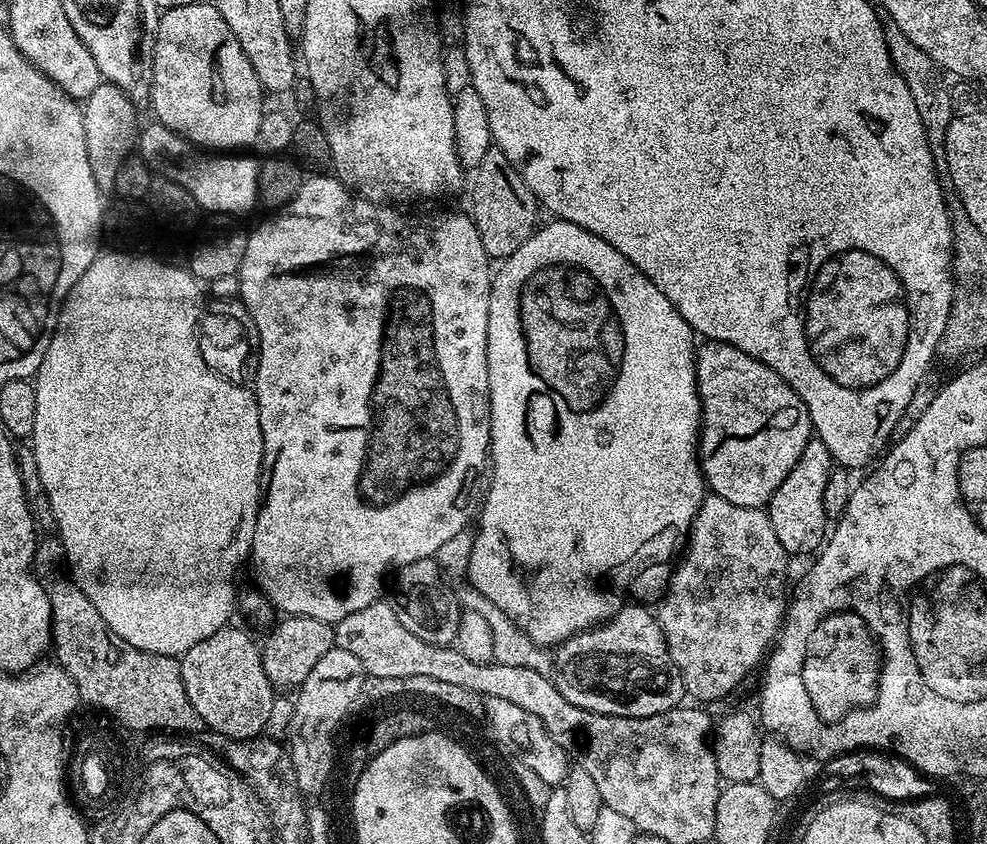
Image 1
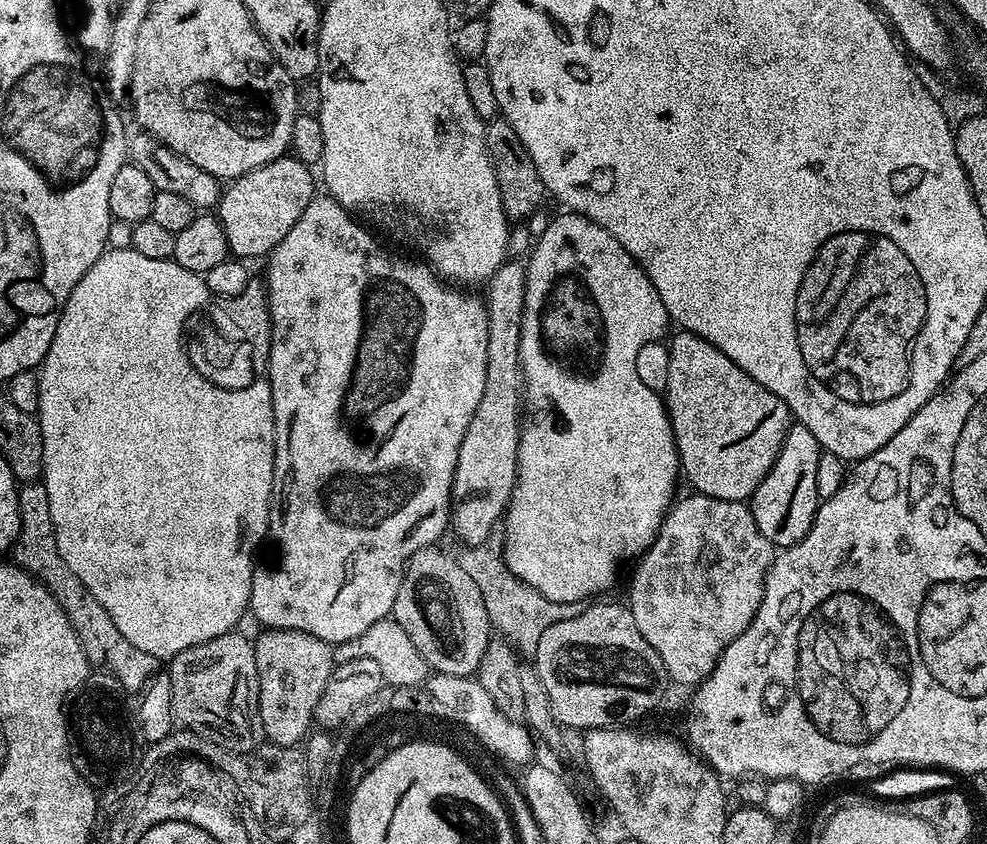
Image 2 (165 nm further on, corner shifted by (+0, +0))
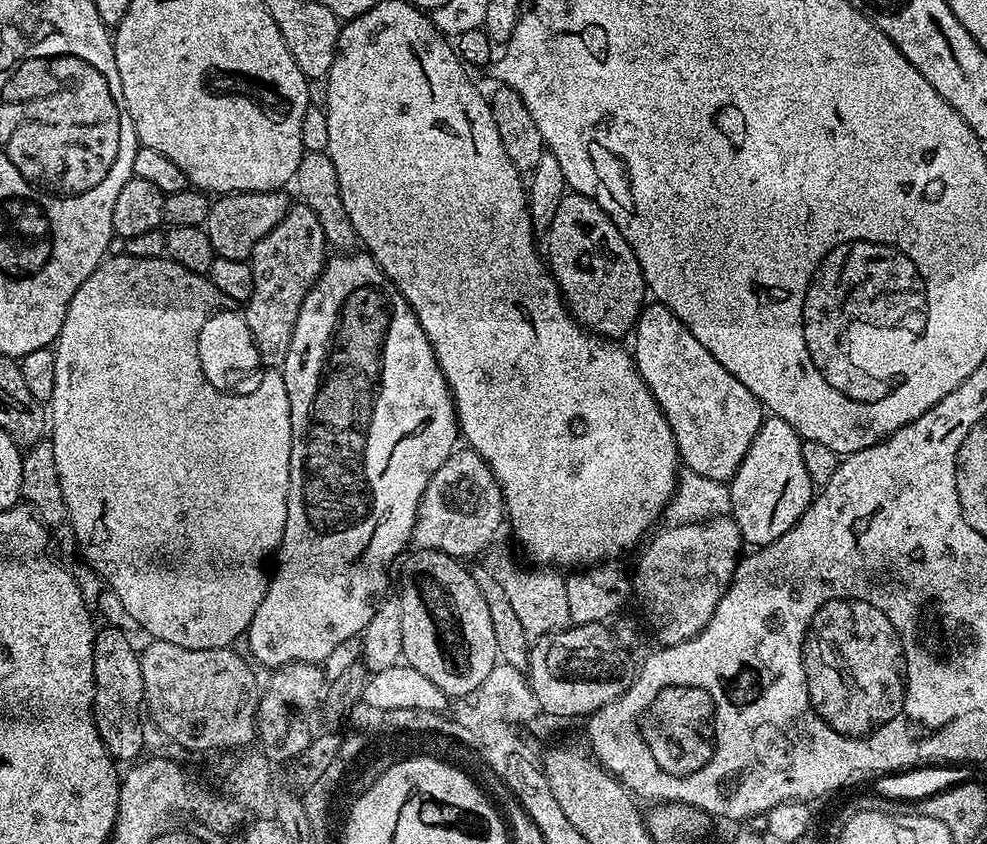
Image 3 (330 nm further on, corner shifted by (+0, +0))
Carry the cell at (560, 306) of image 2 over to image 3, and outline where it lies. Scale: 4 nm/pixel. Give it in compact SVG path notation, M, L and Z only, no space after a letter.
M569 191L554 213L554 222L547 230L546 239L548 239L546 263L576 323L601 338L624 338L620 336L626 335L627 332L629 335L640 317L641 308L646 303L644 271L640 269L634 250L630 250L626 238L622 238L622 234L602 210L602 206L598 206L598 202L582 194Z

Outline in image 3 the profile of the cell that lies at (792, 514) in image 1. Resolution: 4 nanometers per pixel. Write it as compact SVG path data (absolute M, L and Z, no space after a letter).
M769 415L762 422L754 442L750 442L750 450L746 450L738 470L732 475L728 484L732 503L730 516L736 521L745 545L759 546L782 538L782 534L795 526L811 504L814 485L802 462L801 439L790 422Z

